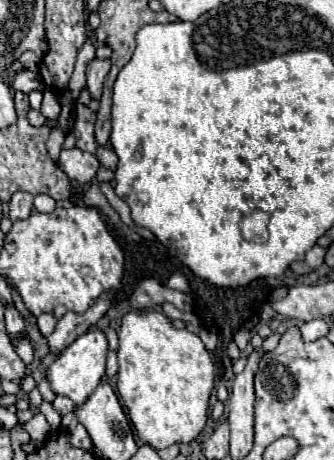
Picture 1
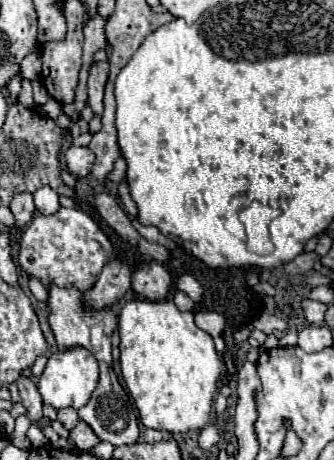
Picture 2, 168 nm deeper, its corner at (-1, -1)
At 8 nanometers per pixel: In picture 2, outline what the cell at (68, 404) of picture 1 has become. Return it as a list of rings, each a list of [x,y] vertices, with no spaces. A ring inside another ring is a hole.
[[[62,408],[62,410],[58,410],[58,420],[64,424],[66,430],[74,428],[74,424],[80,420],[78,418],[78,410],[74,410],[74,408]]]

